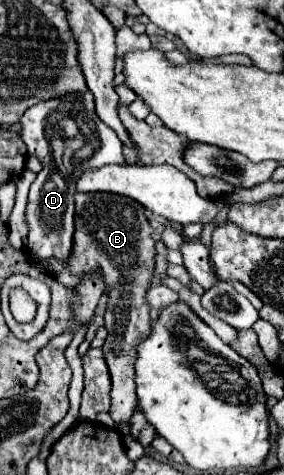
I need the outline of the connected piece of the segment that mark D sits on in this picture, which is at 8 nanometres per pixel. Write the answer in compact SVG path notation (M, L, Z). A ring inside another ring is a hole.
M65 95L51 101L37 103L25 111L21 117L21 137L31 155L35 155L43 169L37 173L29 189L29 205L27 205L27 247L33 257L59 257L67 259L73 243L73 213L75 213L75 193L77 193L77 175L87 169L105 167L111 163L125 165L123 143L117 133L107 127L95 113L93 95Z

